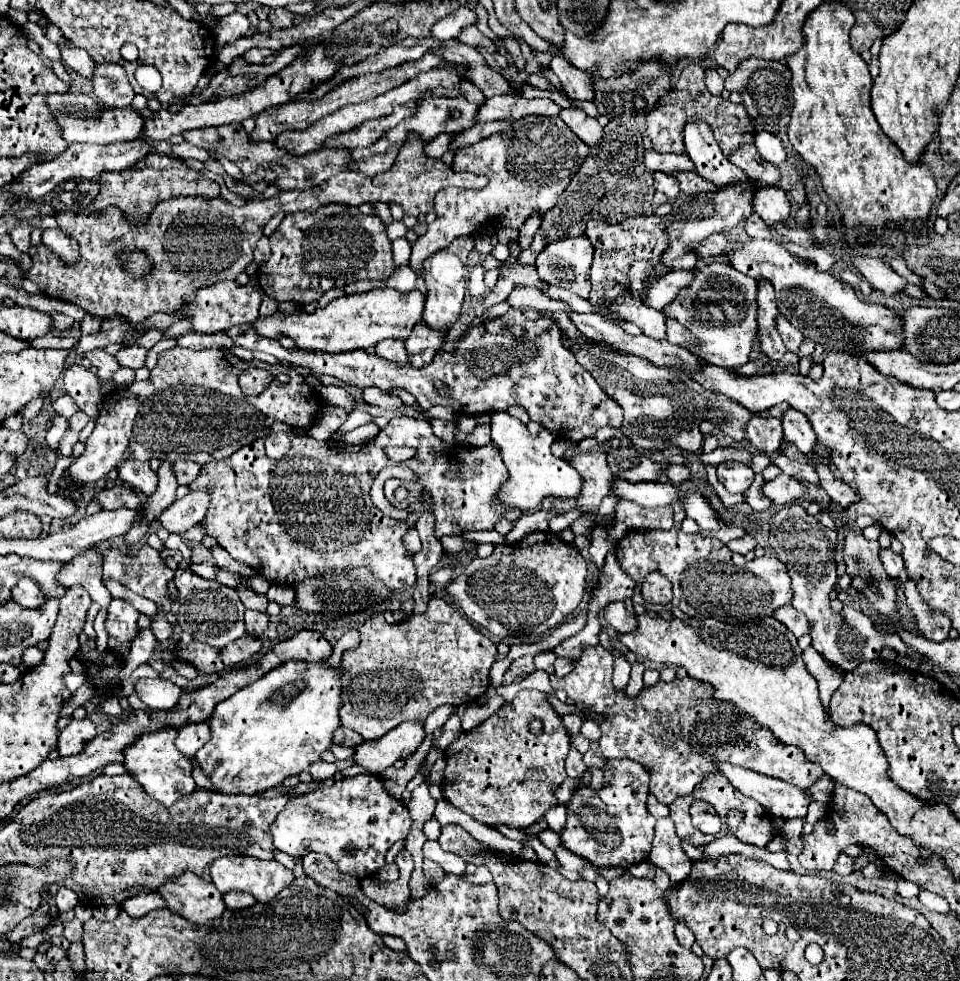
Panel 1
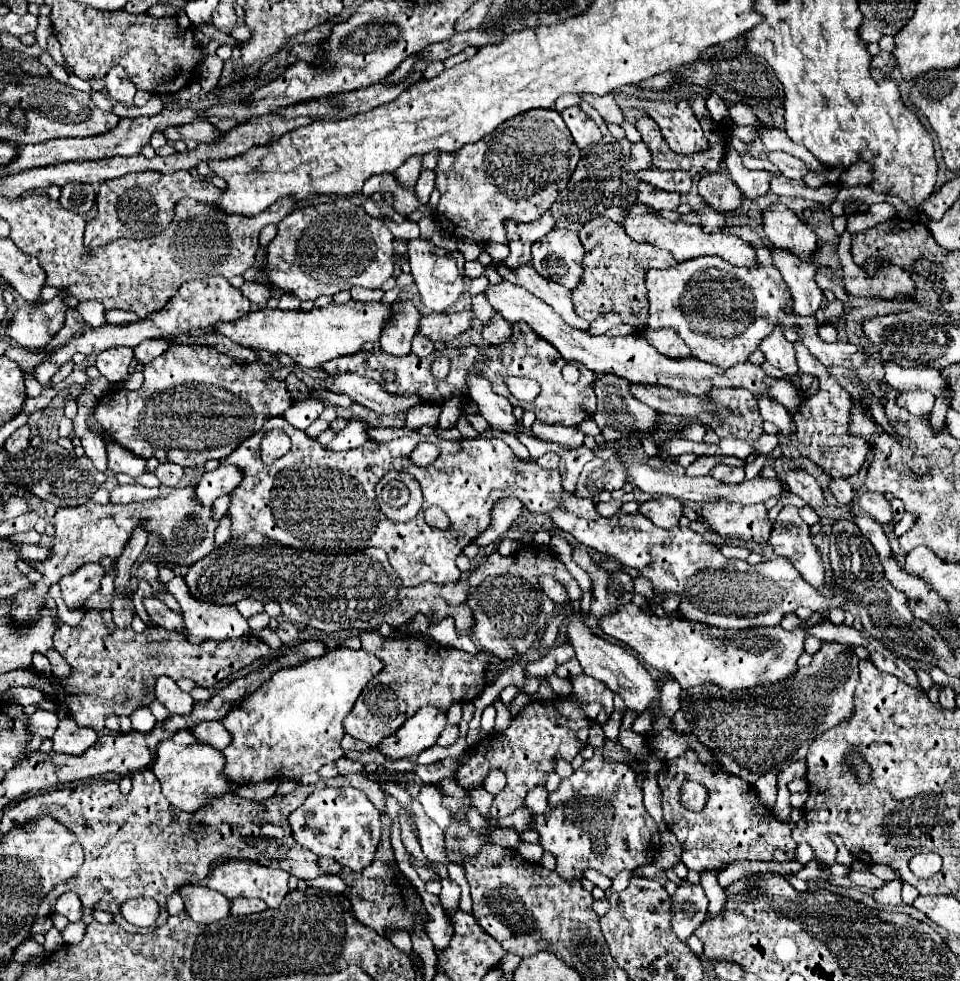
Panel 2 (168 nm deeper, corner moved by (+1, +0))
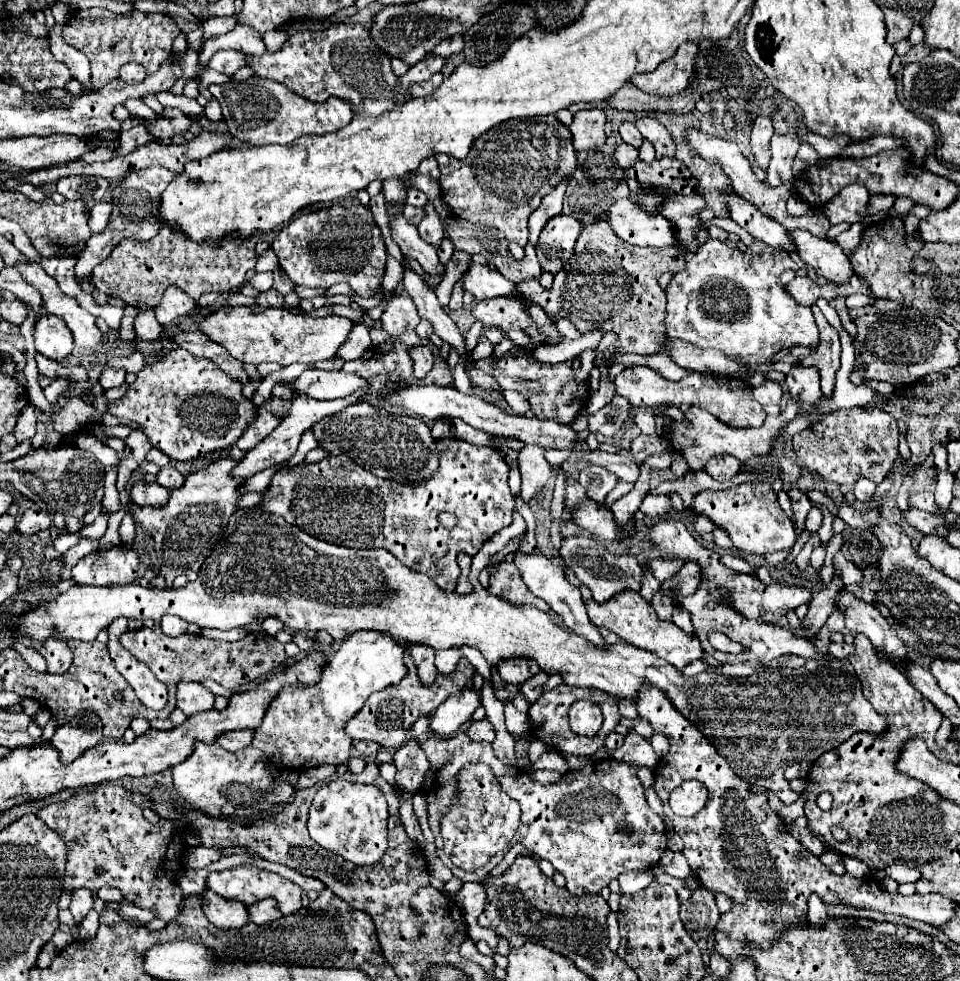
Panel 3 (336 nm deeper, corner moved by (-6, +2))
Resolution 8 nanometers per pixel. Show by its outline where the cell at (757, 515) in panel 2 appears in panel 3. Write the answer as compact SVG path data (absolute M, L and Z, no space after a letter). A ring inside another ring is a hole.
M743 483L725 491L701 491L693 501L693 511L709 517L713 525L725 529L731 537L733 549L741 555L783 551L785 537L797 537L793 523L777 503L771 483Z

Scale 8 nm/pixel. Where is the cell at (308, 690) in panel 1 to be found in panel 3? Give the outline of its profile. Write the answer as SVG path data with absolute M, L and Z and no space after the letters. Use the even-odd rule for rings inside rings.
M357 631L349 639L345 639L335 653L333 661L327 663L321 671L321 681L317 685L307 687L285 687L277 699L267 709L261 727L255 729L253 747L261 749L263 753L273 757L273 765L281 765L285 769L305 771L311 767L319 767L323 763L341 765L351 755L351 739L345 733L345 723L357 713L367 697L375 691L383 691L389 685L399 683L407 675L407 665L403 661L405 649L387 633L379 631Z

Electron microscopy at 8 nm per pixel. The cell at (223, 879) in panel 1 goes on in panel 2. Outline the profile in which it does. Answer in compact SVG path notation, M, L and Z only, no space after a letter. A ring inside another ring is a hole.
M224 859L212 867L212 873L208 877L208 887L214 891L220 891L226 899L236 899L236 897L258 897L266 901L268 907L276 909L280 907L284 895L290 891L288 889L288 873L282 869L272 869L266 865L260 865L256 861L248 859Z

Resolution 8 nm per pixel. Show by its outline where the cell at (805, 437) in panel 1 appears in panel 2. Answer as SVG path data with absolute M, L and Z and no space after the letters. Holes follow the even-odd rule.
M758 399L758 409L764 421L778 425L778 429L782 431L782 437L786 439L792 437L792 415L790 411L786 411L786 407L782 407L780 403L774 403L774 399Z

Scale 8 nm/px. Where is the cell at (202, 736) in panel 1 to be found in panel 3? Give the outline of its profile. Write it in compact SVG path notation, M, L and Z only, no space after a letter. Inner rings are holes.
M241 729L241 731L233 731L233 733L225 733L217 739L217 743L221 747L225 747L227 751L241 751L245 747L249 747L253 741L253 731L249 729Z

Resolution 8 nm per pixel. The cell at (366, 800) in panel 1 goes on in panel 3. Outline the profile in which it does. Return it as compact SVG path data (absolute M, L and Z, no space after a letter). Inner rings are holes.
M335 779L325 783L313 799L309 809L309 833L329 853L355 865L373 865L387 849L387 819L387 801L375 785Z

